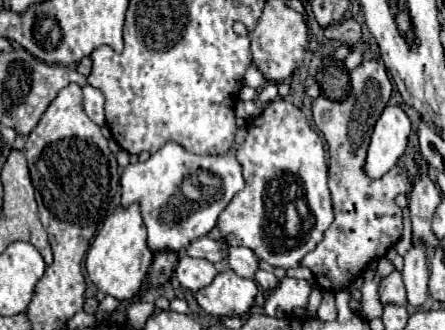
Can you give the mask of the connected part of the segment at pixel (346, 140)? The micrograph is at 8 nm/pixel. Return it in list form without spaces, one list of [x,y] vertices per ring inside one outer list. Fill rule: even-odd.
[[[365,60],[349,72],[349,78],[351,94],[343,102],[333,102],[325,96],[317,96],[311,102],[315,126],[323,132],[329,144],[329,192],[335,220],[325,230],[323,240],[303,256],[301,266],[313,272],[315,286],[333,294],[351,286],[355,278],[399,242],[403,232],[403,212],[395,204],[395,198],[411,190],[409,178],[401,166],[391,168],[381,178],[369,178],[365,172],[373,120],[381,116],[391,98],[391,82],[385,66],[379,60]]]

